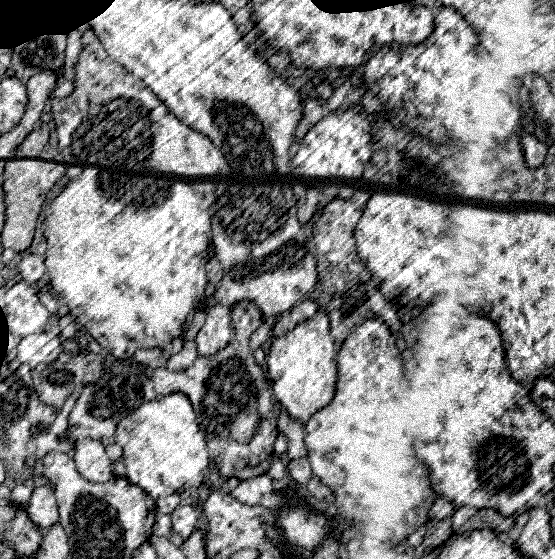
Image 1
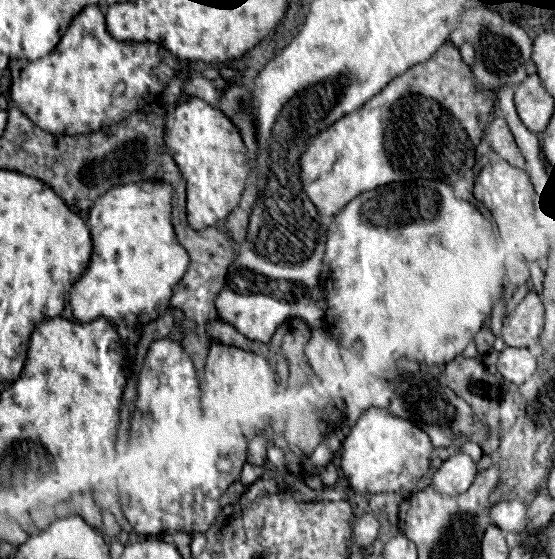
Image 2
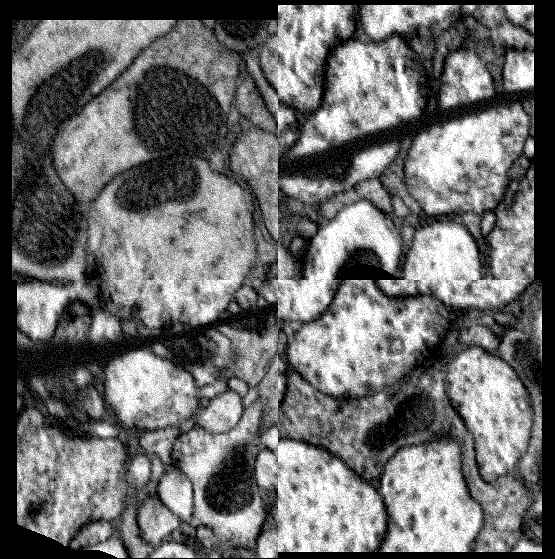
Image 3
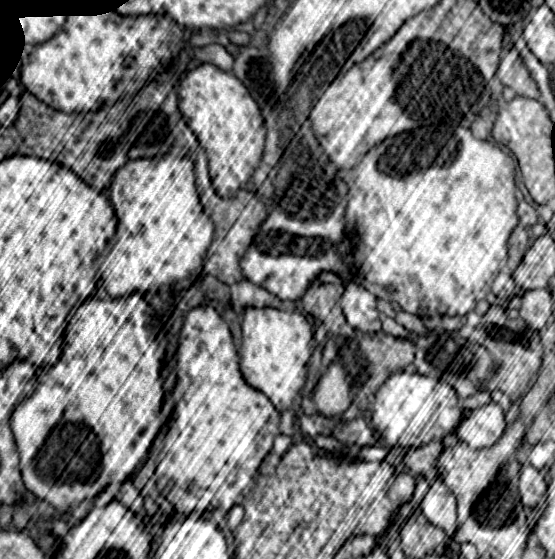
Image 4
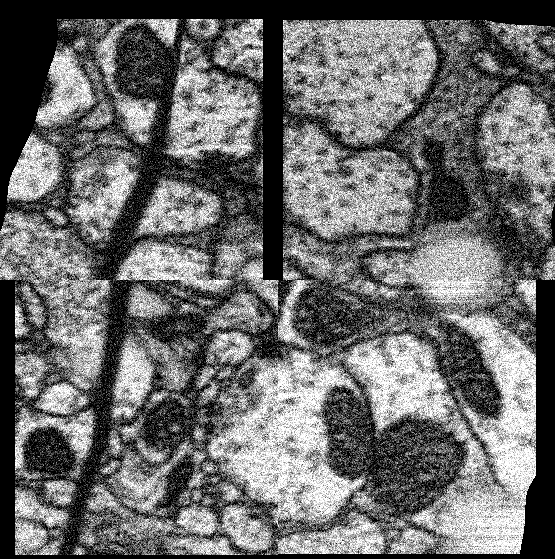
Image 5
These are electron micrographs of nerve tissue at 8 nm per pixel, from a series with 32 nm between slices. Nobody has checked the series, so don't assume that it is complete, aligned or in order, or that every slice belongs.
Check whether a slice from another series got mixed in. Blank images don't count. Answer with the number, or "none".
none

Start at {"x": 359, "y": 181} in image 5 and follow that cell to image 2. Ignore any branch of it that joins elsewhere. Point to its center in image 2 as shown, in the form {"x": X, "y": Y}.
{"x": 136, "y": 262}

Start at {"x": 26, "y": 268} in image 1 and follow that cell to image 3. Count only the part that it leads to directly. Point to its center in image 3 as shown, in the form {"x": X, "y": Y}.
{"x": 268, "y": 254}

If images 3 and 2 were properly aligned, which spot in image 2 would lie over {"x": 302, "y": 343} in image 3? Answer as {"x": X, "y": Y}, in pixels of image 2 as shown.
{"x": 26, "y": 82}

